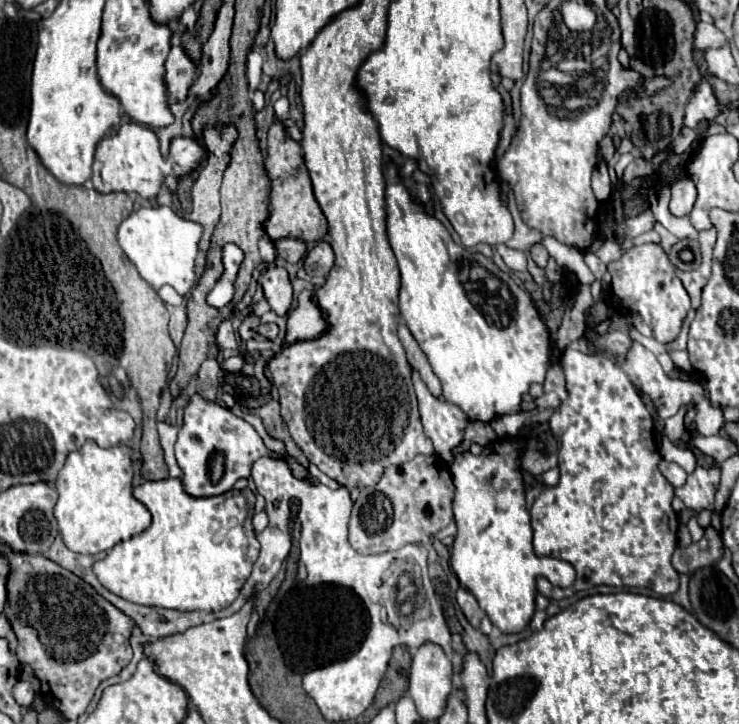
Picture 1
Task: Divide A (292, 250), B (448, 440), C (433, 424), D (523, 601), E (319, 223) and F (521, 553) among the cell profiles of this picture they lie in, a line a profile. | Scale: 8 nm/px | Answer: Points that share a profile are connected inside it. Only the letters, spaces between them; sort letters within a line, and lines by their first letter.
A
B C
D F
E

